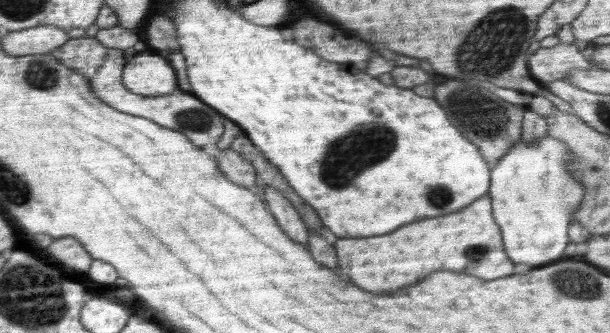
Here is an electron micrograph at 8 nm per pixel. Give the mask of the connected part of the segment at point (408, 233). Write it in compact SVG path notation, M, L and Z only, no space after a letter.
M488 194L447 216L406 224L386 235L339 239L333 246L343 274L347 274L355 286L375 294L415 284L435 270L465 272L481 280L511 276L515 270L515 263L505 252L502 232L494 221Z

